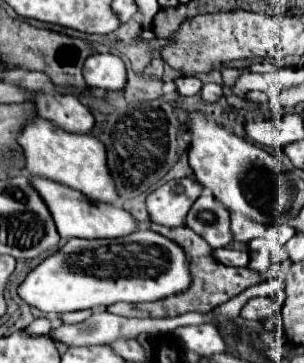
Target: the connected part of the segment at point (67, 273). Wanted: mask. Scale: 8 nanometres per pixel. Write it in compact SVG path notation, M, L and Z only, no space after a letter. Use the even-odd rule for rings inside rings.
M139 229L119 239L69 239L65 247L61 247L55 255L47 257L27 275L27 279L19 287L19 295L31 307L41 309L43 313L67 313L79 309L95 309L101 305L109 307L117 301L159 301L183 293L191 287L193 275L189 265L189 255L179 243L151 229Z

